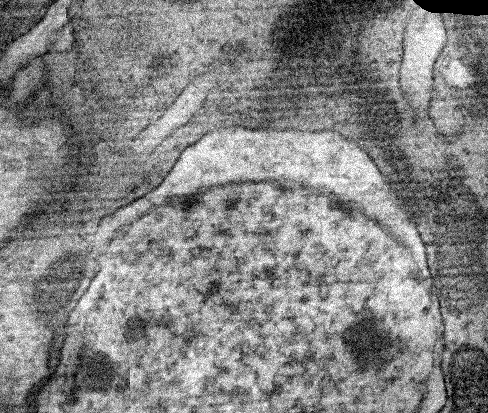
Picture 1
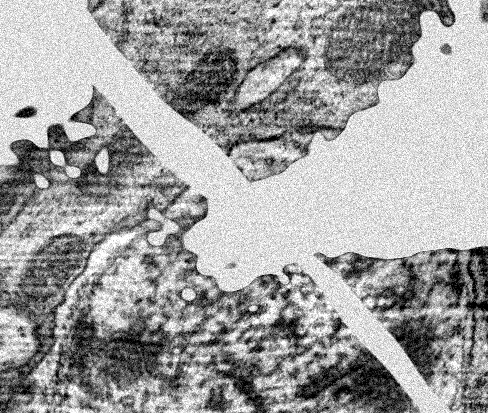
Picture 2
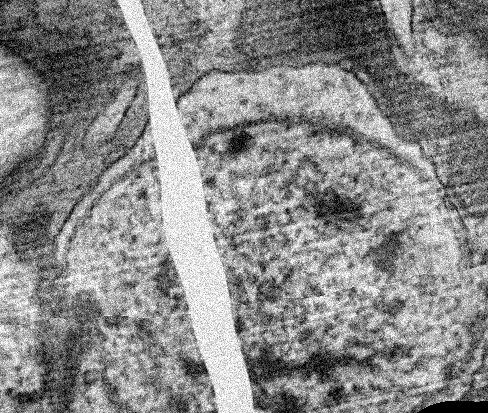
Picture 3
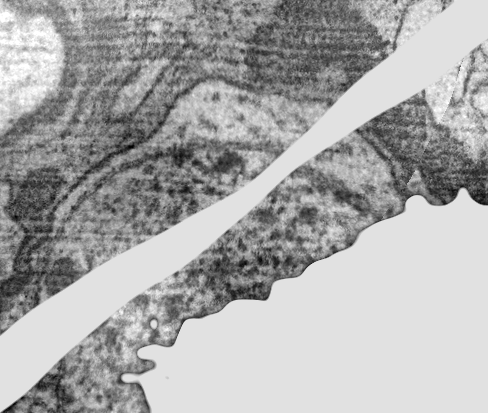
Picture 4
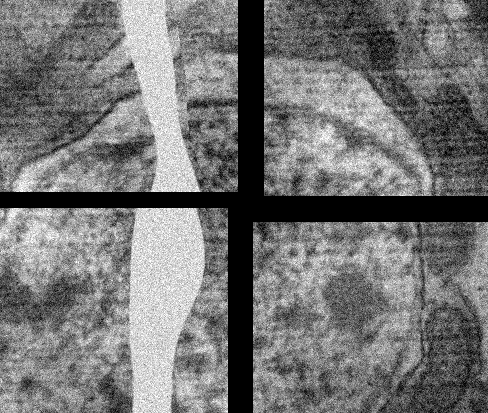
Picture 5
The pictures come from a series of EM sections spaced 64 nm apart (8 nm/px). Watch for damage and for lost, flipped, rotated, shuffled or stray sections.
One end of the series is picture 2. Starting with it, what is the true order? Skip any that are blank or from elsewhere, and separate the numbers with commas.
2, 5, 1, 4, 3

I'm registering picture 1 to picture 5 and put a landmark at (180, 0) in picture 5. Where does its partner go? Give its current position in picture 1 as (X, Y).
(208, 79)

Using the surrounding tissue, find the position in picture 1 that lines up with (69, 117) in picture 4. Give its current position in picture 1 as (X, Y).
(84, 207)

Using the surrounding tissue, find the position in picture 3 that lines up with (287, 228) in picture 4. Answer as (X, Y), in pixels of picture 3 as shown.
(293, 178)

